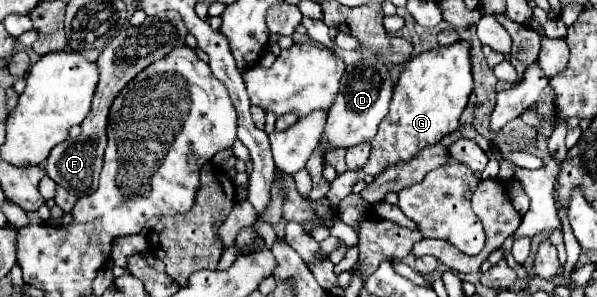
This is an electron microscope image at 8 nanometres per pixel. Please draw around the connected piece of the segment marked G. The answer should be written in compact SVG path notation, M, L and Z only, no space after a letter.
M466 41L438 47L406 61L394 87L390 111L380 123L378 135L370 141L370 159L358 171L346 171L330 183L330 191L326 195L330 205L336 209L358 179L364 179L366 175L378 175L388 165L410 161L424 147L438 143L448 133L454 133L458 129L458 121L468 103L472 87L474 81L470 71L470 45Z

